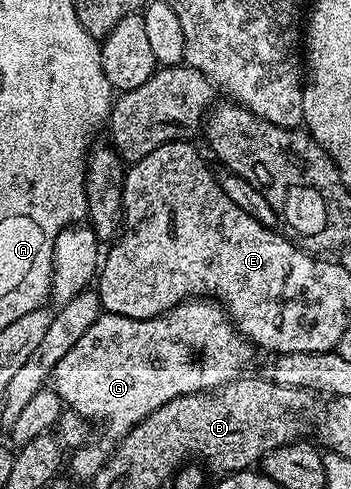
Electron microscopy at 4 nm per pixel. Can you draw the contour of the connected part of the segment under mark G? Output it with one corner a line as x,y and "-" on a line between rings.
183,301
170,312
154,319
130,319
101,312
99,319
90,323
86,335
82,335
82,339
78,339
78,343
74,343
74,347
70,347
62,359
58,359
50,385
56,390
61,402
82,415
86,421
104,421
104,437
109,443
115,443
148,415
158,411
158,407
179,397
217,389
239,380
247,370
244,368
252,361
252,352
252,342
240,336
219,301

